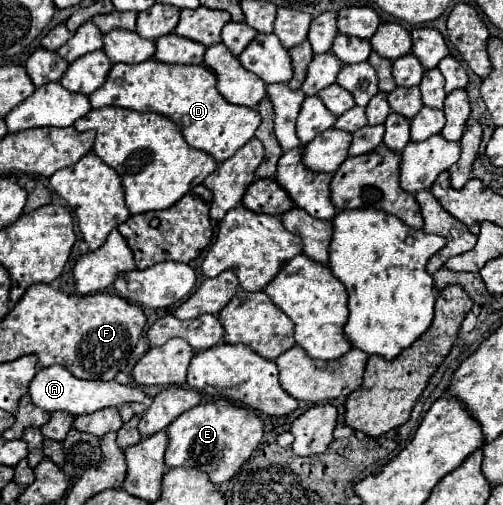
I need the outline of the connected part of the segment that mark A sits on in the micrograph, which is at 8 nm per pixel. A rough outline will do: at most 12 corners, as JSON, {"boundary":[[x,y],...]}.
{"boundary":[[61,366],[29,384],[33,404],[73,416],[143,402],[141,388],[81,380]]}

